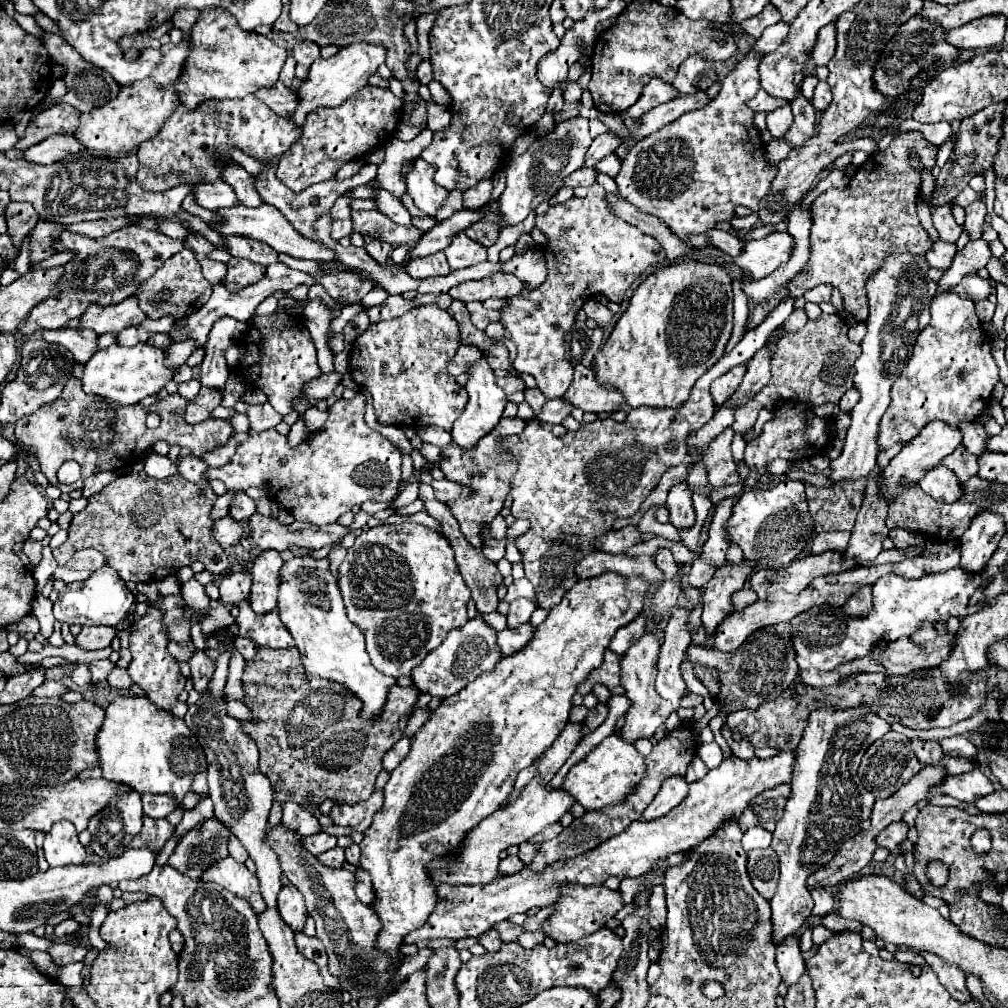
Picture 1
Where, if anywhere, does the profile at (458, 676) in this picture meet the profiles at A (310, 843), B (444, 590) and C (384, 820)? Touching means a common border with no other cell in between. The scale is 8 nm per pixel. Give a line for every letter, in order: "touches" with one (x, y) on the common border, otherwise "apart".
A: apart
B: touches (438, 646)
C: touches (474, 679)

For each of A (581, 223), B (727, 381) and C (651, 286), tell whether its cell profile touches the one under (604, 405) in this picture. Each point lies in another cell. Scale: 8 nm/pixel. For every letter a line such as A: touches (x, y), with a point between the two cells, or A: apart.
A: touches (570, 381)
B: apart
C: touches (610, 386)

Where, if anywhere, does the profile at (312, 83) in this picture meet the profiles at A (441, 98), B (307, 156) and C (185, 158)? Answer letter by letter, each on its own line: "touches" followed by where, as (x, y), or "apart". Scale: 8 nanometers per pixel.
A: apart
B: touches (334, 106)
C: touches (294, 122)

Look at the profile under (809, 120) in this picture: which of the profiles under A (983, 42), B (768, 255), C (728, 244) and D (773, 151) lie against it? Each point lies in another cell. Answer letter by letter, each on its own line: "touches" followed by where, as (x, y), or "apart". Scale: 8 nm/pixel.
A: apart
B: apart
C: apart
D: touches (786, 142)

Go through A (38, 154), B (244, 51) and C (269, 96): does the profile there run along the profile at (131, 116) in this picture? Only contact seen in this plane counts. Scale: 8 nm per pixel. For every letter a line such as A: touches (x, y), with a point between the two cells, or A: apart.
A: touches (79, 142)
B: touches (175, 93)
C: apart

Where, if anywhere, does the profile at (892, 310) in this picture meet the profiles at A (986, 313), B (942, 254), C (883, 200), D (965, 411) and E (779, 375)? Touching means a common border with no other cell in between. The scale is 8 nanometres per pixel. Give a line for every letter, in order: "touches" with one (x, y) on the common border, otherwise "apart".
A: apart
B: touches (926, 261)
C: touches (877, 271)
D: touches (901, 371)
E: touches (854, 363)

